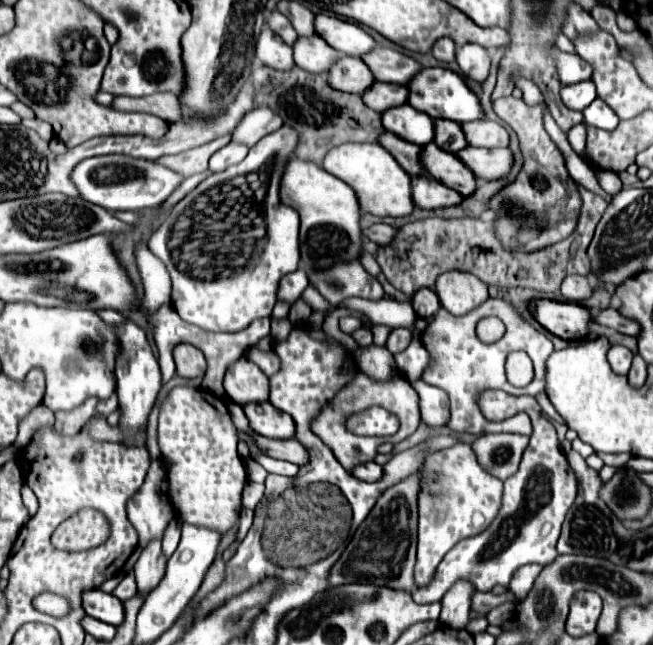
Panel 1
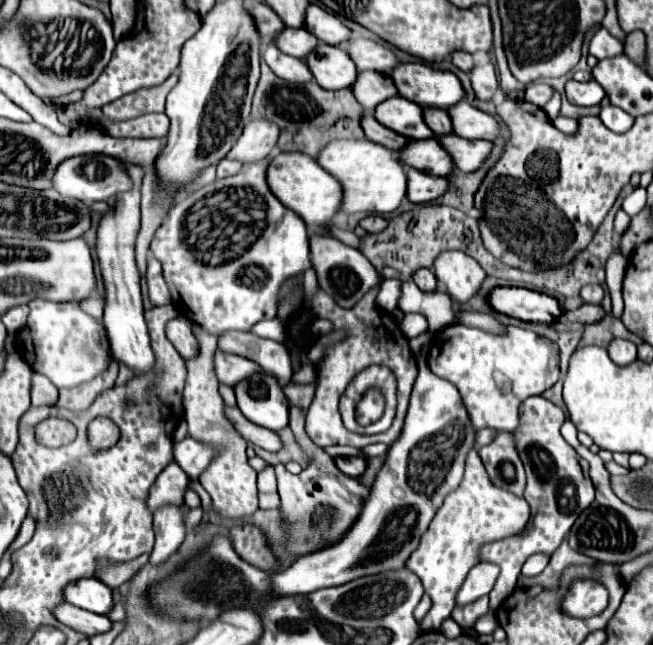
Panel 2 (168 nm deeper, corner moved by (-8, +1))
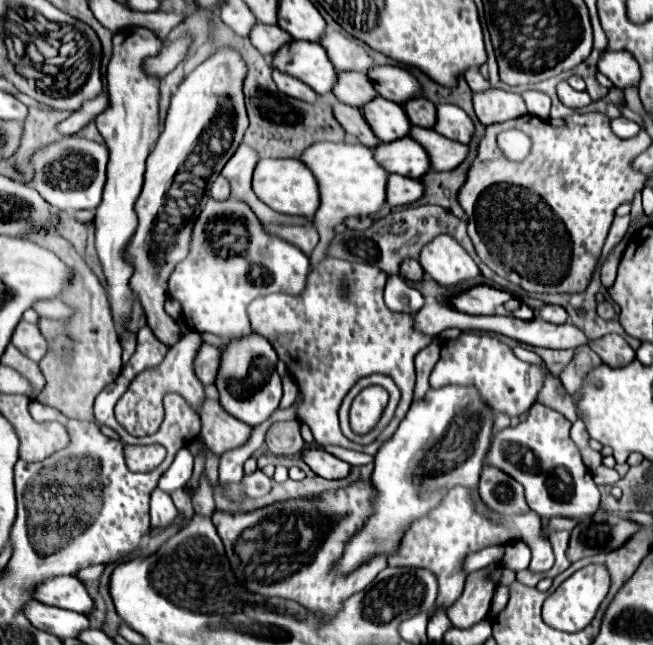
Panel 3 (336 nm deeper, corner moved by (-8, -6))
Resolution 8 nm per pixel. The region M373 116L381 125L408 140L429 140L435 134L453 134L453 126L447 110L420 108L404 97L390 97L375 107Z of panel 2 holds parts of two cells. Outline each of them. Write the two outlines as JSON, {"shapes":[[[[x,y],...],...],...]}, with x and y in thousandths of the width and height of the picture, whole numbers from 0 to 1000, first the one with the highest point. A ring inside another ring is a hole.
{"shapes":[[[[597,150],[574,166],[571,180],[583,194],[625,217],[657,217],[666,206],[648,184],[643,163],[623,157],[619,150]]],[[[646,167],[648,184],[660,203],[671,211],[694,208],[694,195],[685,171],[669,167]]]]}

